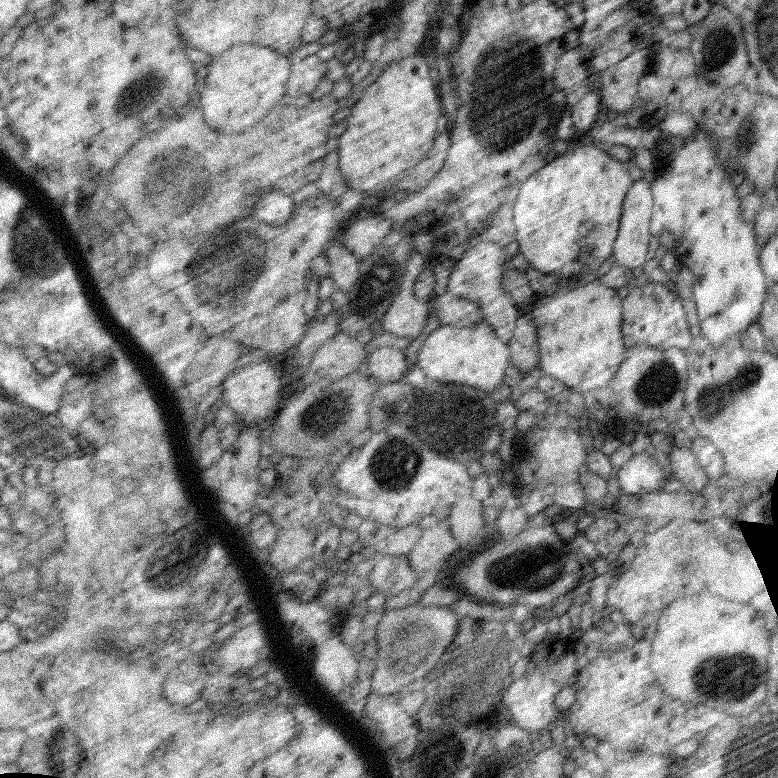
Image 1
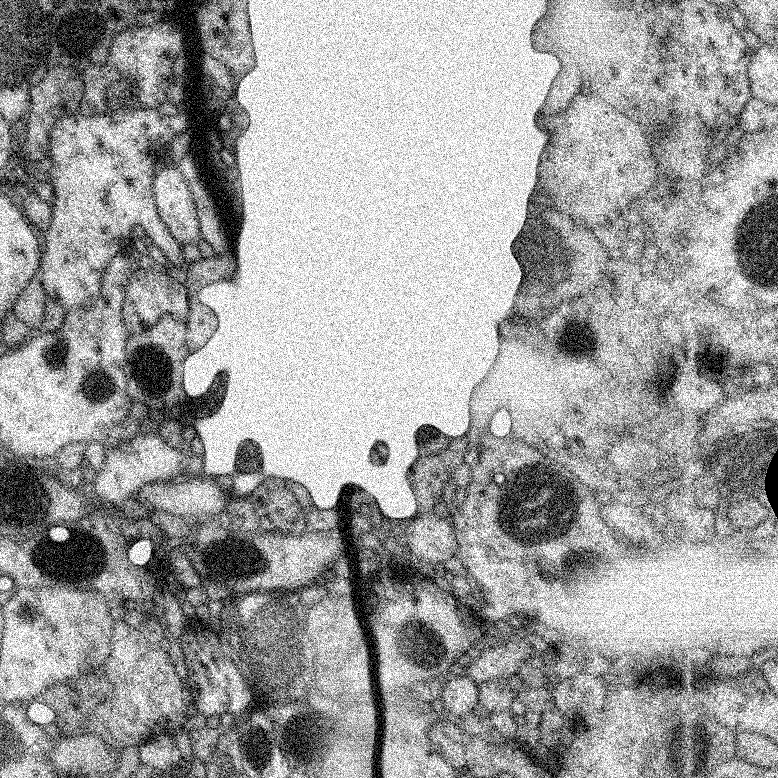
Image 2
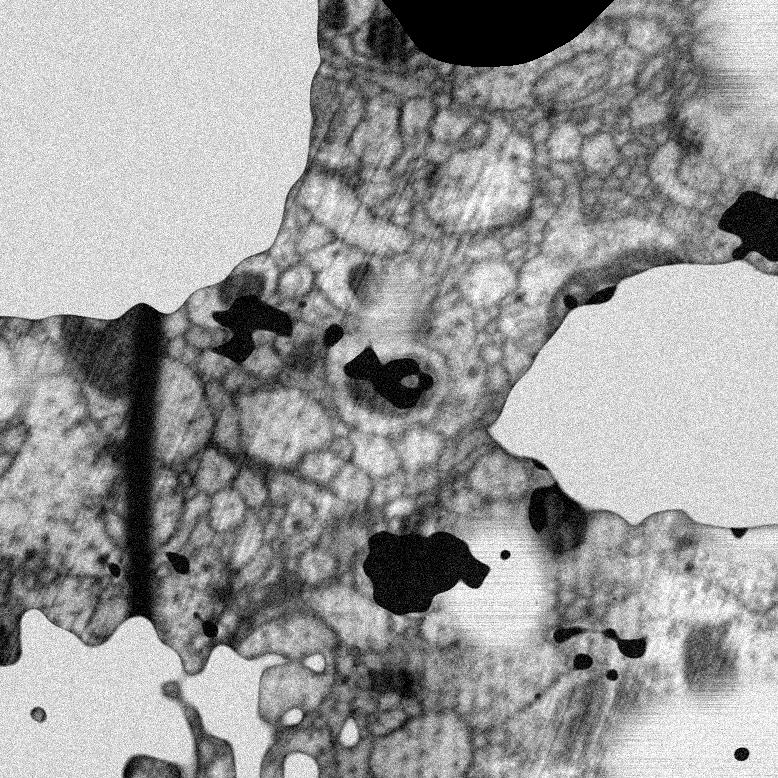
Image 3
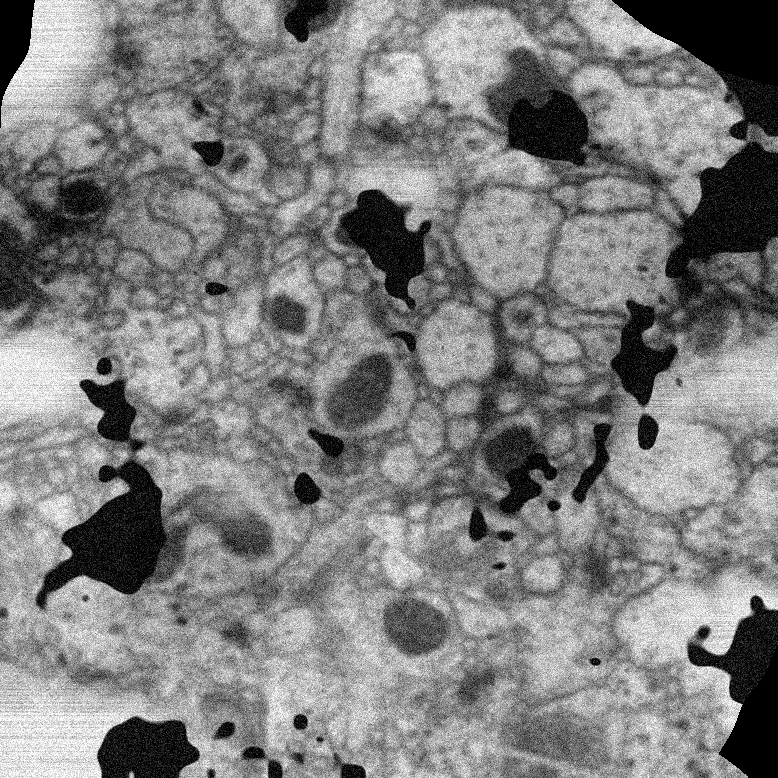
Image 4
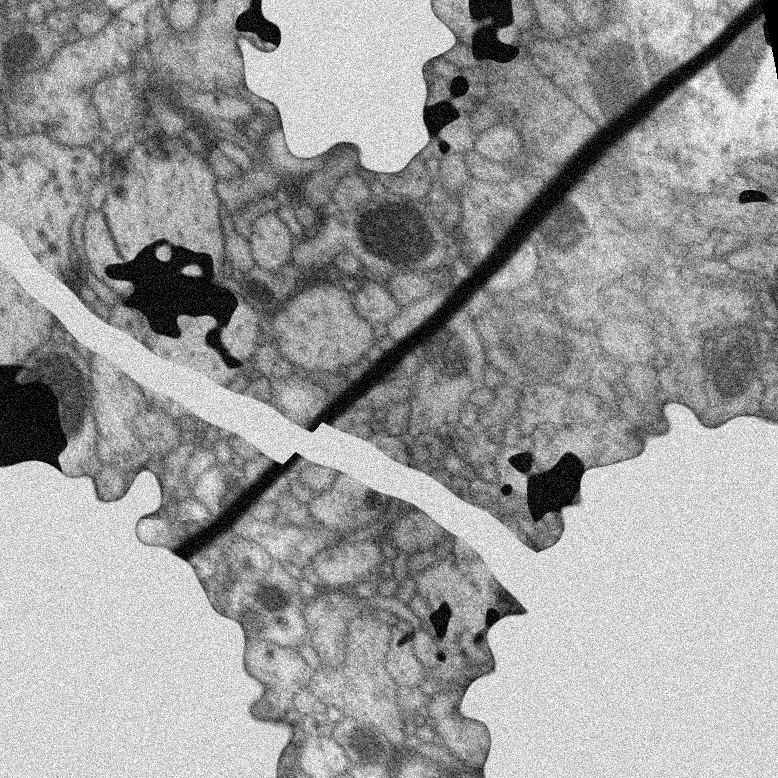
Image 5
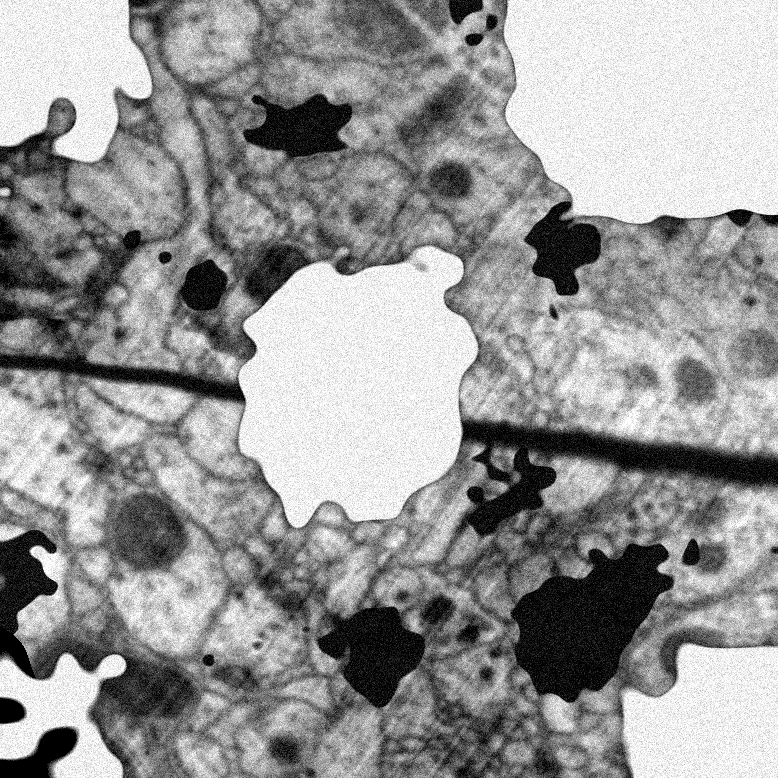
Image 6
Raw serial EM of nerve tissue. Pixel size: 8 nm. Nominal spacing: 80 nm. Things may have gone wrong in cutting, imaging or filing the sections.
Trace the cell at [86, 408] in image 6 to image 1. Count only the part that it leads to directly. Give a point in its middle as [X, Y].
[630, 247]

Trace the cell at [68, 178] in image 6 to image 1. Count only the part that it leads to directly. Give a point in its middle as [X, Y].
[393, 127]

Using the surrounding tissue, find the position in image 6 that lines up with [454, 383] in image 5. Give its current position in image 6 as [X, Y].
[500, 375]

